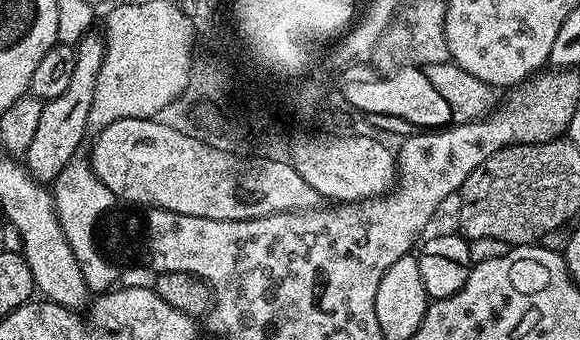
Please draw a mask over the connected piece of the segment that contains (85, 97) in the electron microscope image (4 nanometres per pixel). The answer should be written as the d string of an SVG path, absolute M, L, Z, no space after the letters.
M97 33L85 34L76 47L76 69L72 72L72 84L56 100L45 103L40 112L40 125L32 136L32 144L28 144L28 152L24 156L24 165L33 178L43 184L50 184L60 176L61 170L80 154L82 141L86 132L91 129L89 113L92 107L92 96L95 95L97 76L100 75L104 62L106 43Z

